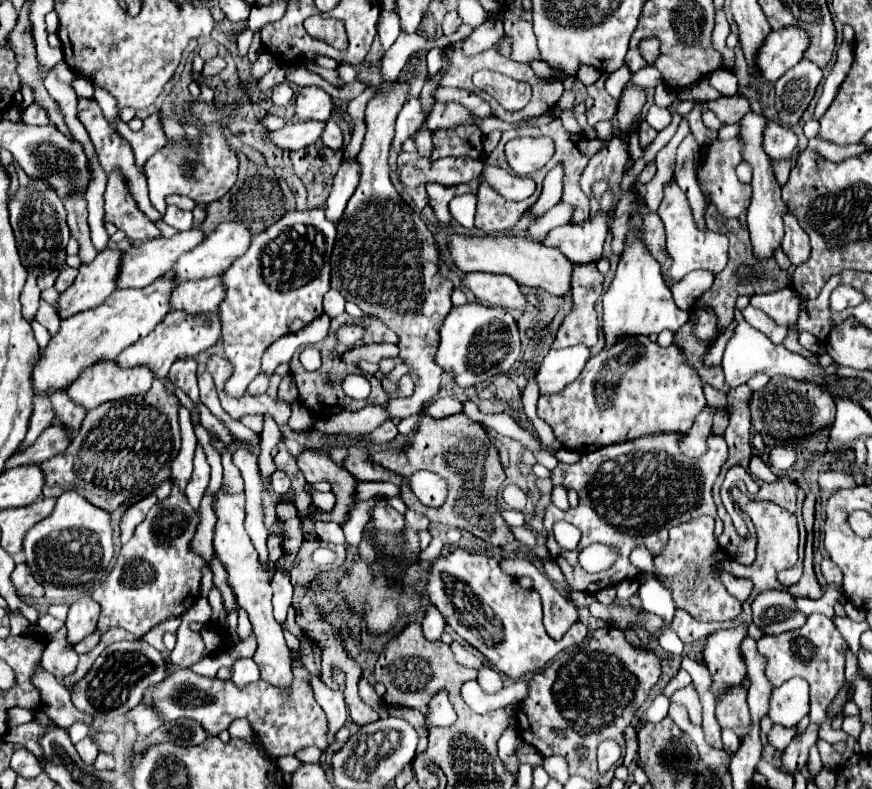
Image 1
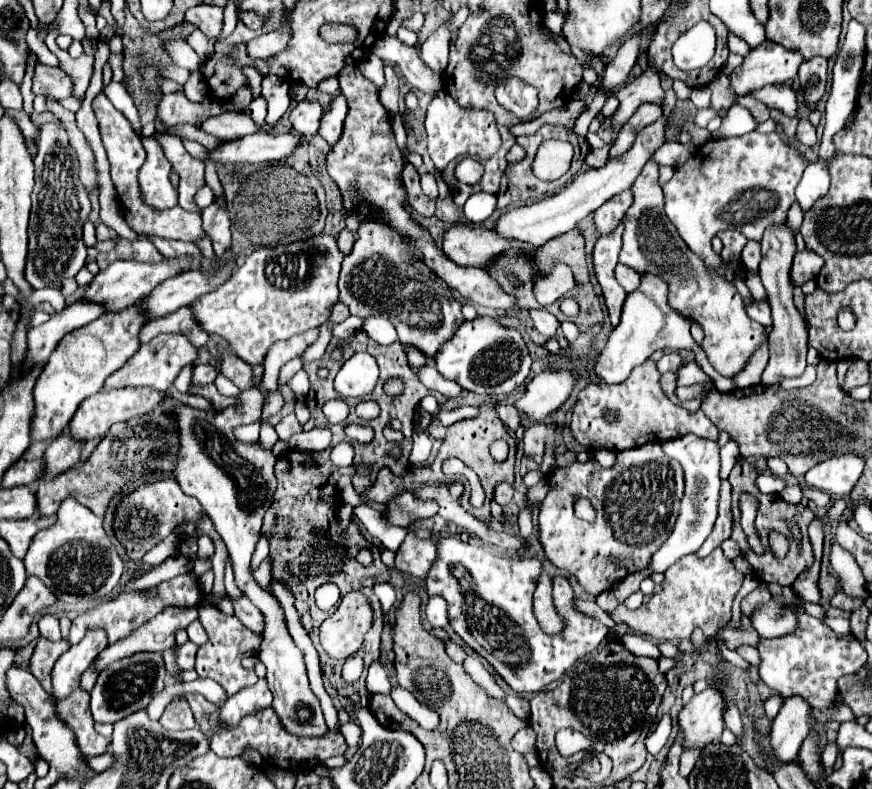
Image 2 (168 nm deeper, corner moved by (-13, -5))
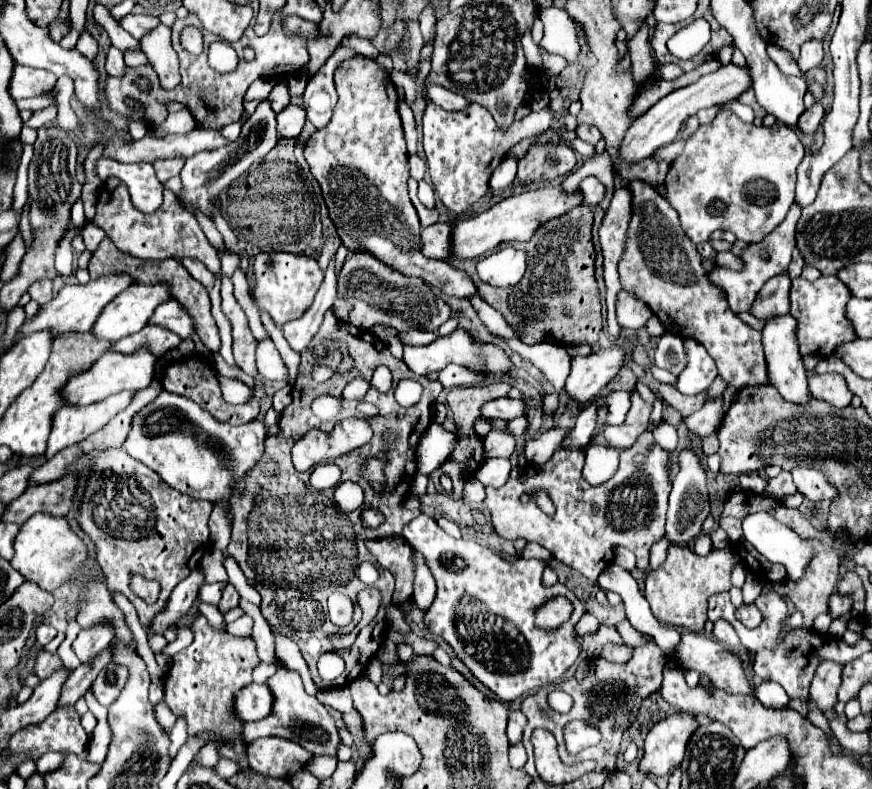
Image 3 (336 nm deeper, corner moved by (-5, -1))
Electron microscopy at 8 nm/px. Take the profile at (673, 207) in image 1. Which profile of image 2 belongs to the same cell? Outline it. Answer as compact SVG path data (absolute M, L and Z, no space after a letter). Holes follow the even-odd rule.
M751 131L741 137L711 139L683 165L675 167L675 175L663 187L665 213L689 249L701 255L705 265L717 269L721 257L711 249L711 239L731 223L729 201L741 201L749 195L749 203L741 203L741 227L761 223L763 217L771 217L771 225L783 225L789 207L795 203L795 187L807 165L805 153L797 145L787 145L777 133L763 135Z

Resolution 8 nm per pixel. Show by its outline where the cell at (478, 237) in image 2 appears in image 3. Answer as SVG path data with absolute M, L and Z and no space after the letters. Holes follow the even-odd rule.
M435 223L423 229L421 241L423 241L423 253L431 259L445 259L449 261L453 257L453 243L451 243L453 225L451 223Z

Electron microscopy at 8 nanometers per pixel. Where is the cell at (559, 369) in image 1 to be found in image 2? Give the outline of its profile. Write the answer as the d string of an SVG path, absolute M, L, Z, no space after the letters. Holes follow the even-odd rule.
M569 371L539 373L537 377L533 377L527 385L529 389L525 391L525 395L513 403L521 421L537 423L551 415L567 401L575 383L577 375Z

